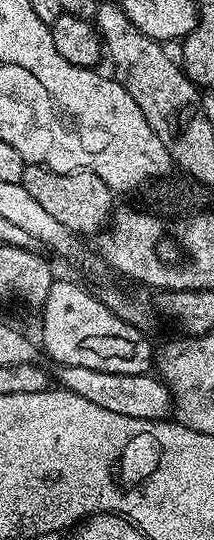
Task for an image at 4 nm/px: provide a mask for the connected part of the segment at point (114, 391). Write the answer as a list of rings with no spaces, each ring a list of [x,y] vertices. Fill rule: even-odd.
[[[57,365],[55,369],[55,381],[57,378],[60,381],[57,383],[63,389],[83,396],[85,400],[91,400],[93,404],[98,404],[98,408],[107,408],[110,412],[118,412],[122,416],[134,416],[138,420],[150,420],[151,422],[167,419],[173,413],[172,393],[159,377],[151,373],[98,372],[90,368],[61,365]]]

